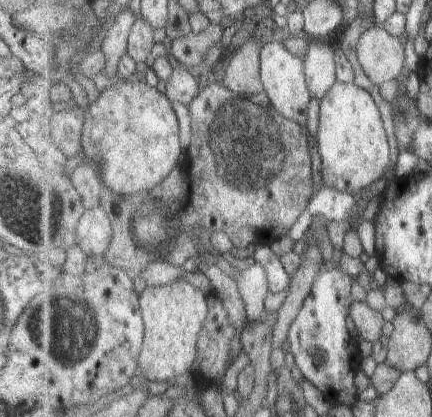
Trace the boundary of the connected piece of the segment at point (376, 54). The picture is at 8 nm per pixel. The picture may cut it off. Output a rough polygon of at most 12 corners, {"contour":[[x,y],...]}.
{"contour":[[374,26],[361,37],[358,57],[377,86],[405,69],[401,37]]}

